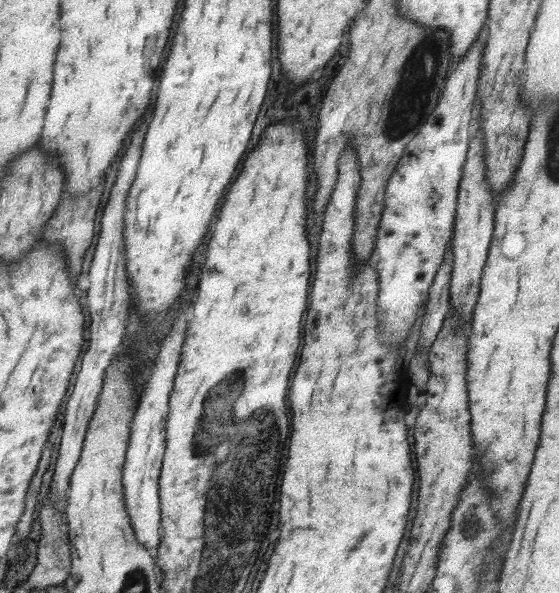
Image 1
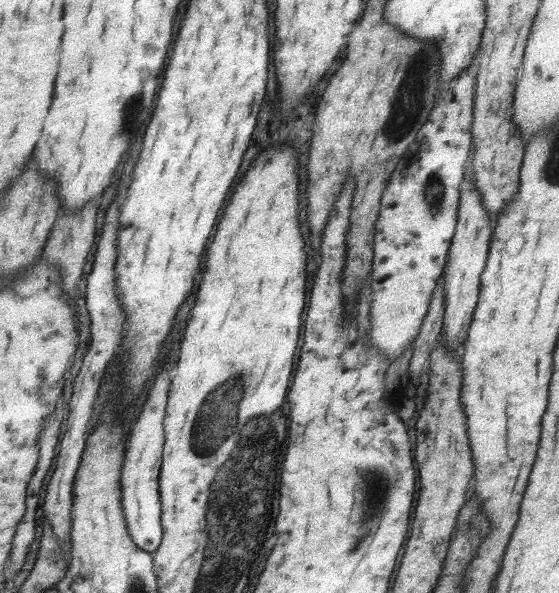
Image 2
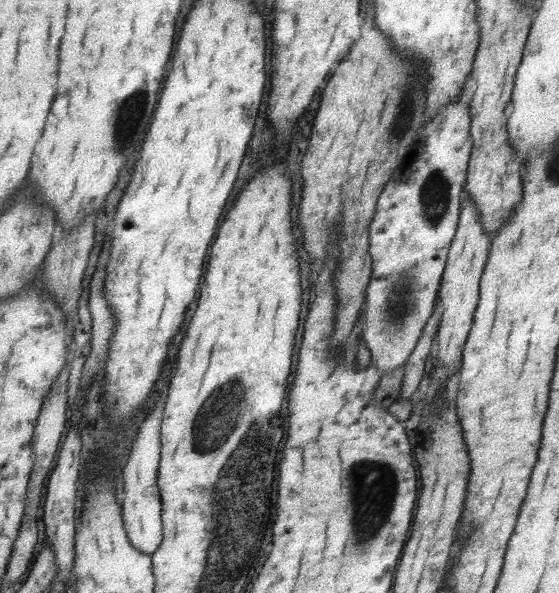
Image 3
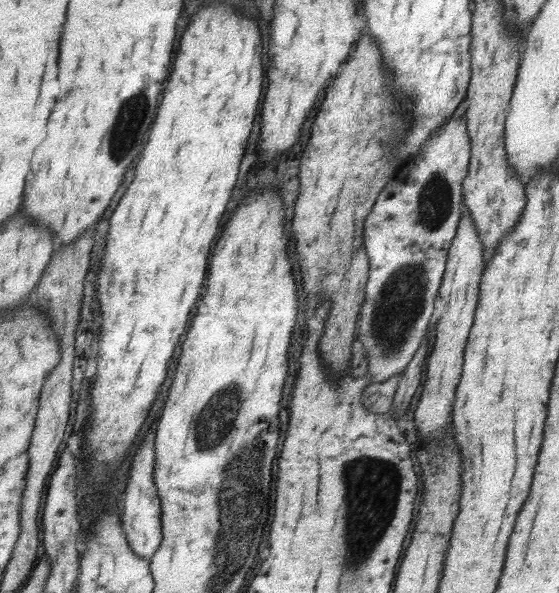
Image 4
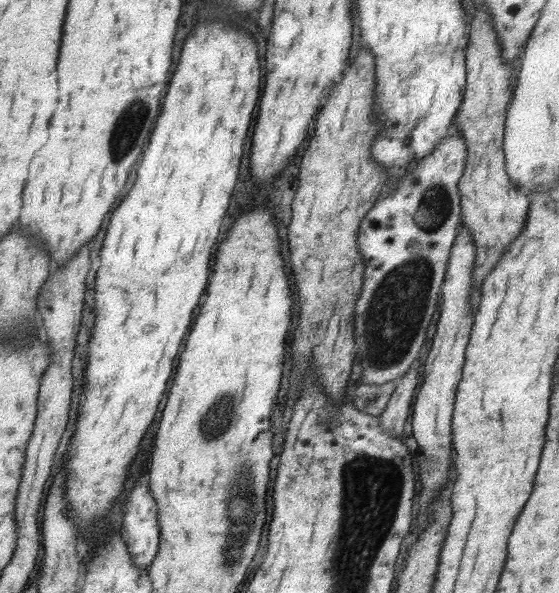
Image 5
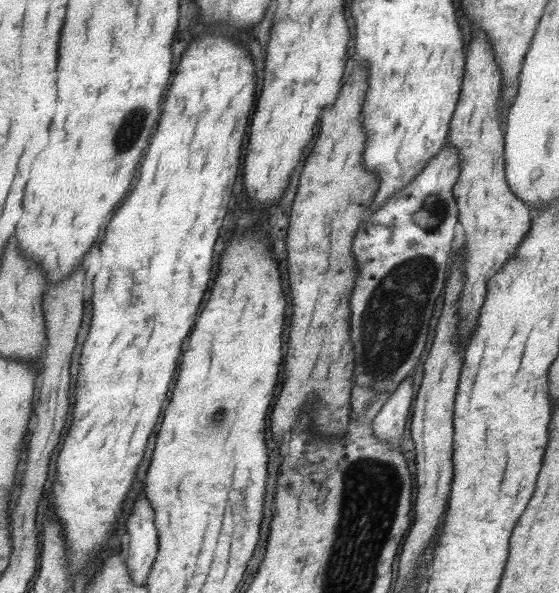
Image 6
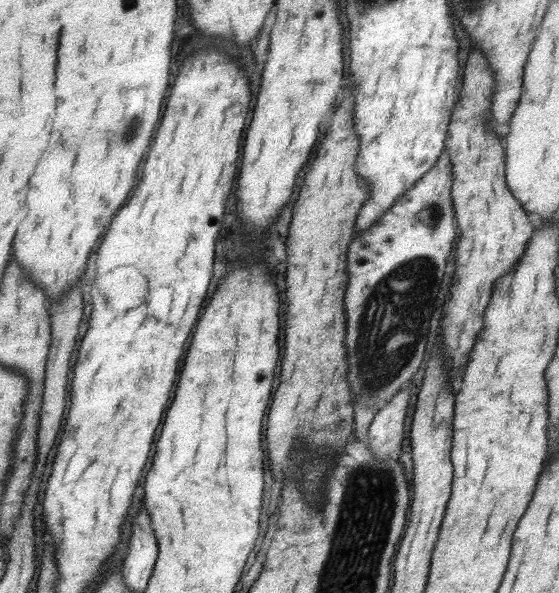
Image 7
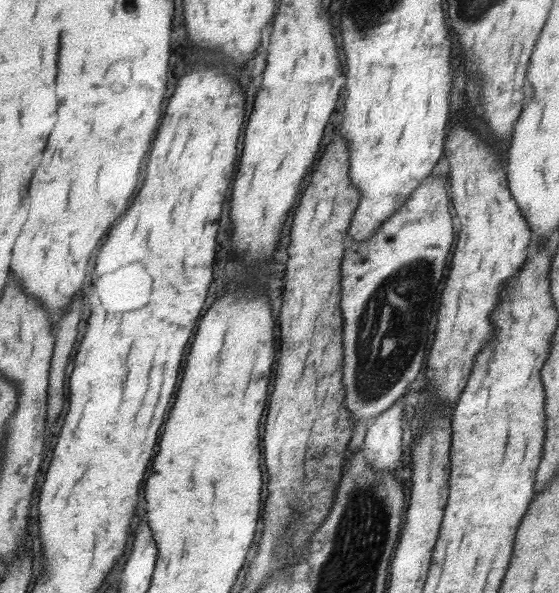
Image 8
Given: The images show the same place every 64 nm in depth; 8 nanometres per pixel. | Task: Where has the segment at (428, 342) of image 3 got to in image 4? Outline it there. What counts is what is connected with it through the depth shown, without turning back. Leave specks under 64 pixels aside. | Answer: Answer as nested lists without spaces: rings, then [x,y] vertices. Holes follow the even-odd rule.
[[[428,340],[419,346],[419,351],[416,351],[414,358],[408,363],[408,366],[401,372],[400,381],[392,408],[398,408],[398,410],[407,410],[418,390],[418,386],[422,384],[422,370],[424,370],[424,360],[428,356]]]

